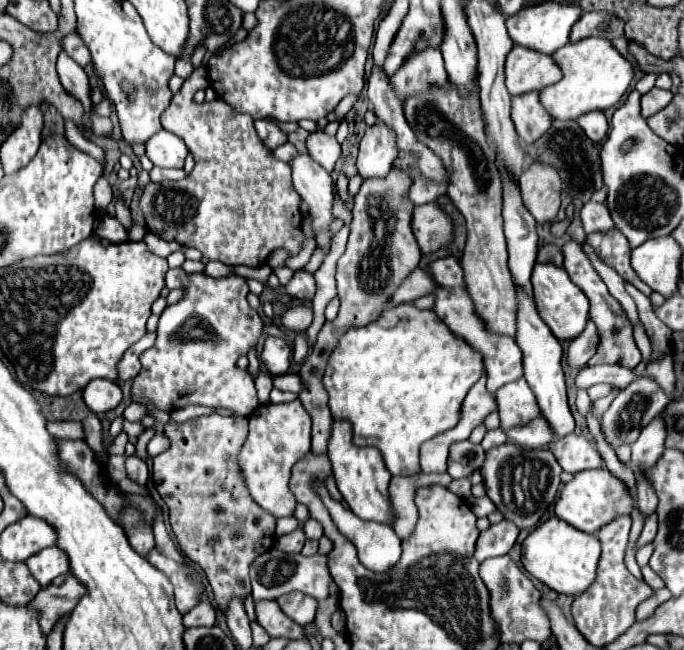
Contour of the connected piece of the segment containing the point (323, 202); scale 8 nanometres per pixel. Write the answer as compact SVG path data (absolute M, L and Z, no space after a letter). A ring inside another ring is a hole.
M296 154L290 160L290 168L294 190L308 204L310 216L314 216L312 224L316 230L316 244L330 248L332 234L328 232L328 226L334 220L330 212L334 198L334 180L308 154Z

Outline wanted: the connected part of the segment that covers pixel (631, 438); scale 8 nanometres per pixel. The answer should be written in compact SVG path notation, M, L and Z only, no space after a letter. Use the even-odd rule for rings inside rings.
M638 378L634 380L630 386L626 386L624 390L620 390L620 394L612 400L612 404L608 406L608 410L602 414L600 424L602 424L602 432L606 442L616 450L622 444L634 444L636 436L640 434L640 430L660 412L664 410L664 406L668 404L666 394L662 392L662 388L650 380L650 378Z

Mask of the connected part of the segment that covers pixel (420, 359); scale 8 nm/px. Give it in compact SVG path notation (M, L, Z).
M408 302L386 308L378 320L362 328L348 330L328 360L324 386L330 394L332 416L336 420L352 422L354 444L376 446L392 476L414 476L420 472L420 446L458 424L462 402L482 374L482 356L470 348L464 338L452 334L434 310L418 310L412 302Z

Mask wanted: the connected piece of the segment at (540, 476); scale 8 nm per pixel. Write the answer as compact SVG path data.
M506 442L486 452L480 472L488 498L496 504L504 518L514 522L518 528L534 528L544 516L546 508L556 500L562 468L550 450L530 450Z

